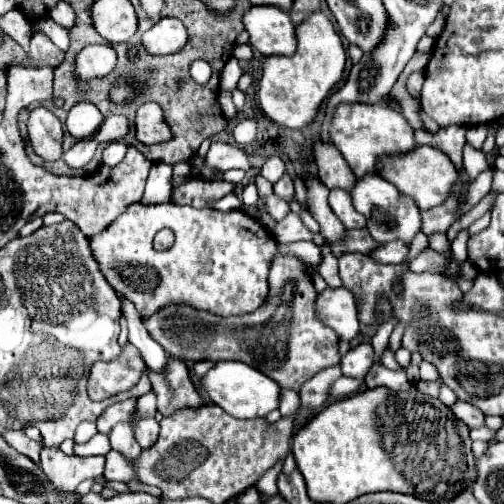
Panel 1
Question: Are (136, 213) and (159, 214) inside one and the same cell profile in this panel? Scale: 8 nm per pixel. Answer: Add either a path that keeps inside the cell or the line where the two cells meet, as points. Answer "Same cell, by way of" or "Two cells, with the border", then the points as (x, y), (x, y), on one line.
Same cell, by way of (147, 219)

